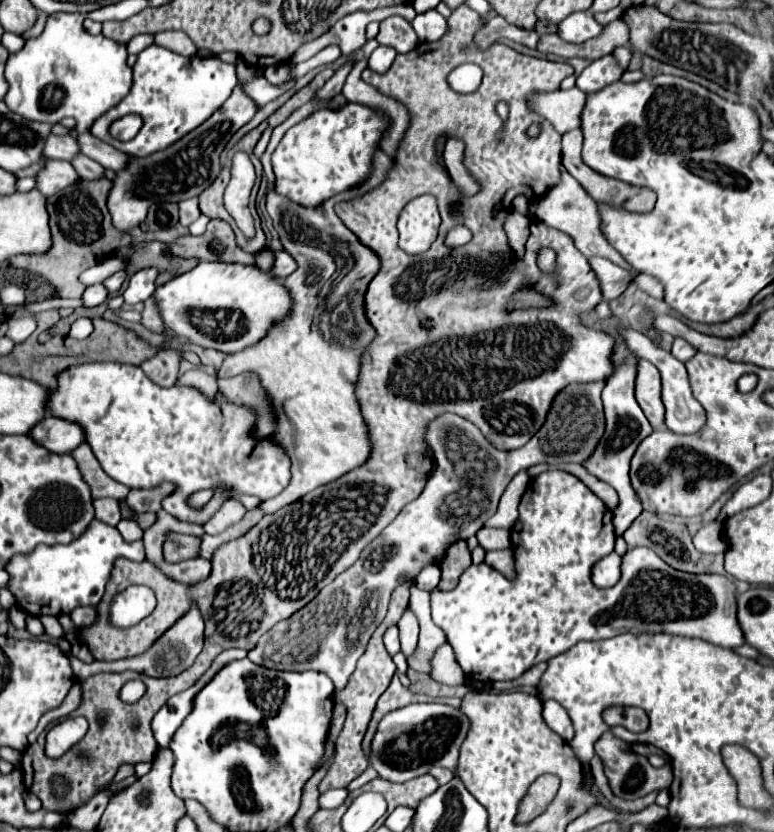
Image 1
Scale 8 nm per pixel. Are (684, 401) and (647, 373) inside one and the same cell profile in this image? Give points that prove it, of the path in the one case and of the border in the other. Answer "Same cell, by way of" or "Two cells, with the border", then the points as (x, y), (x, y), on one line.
Two cells, with the border (638, 358), (650, 361), (660, 371), (662, 383), (662, 400), (666, 411), (664, 424), (665, 427)

